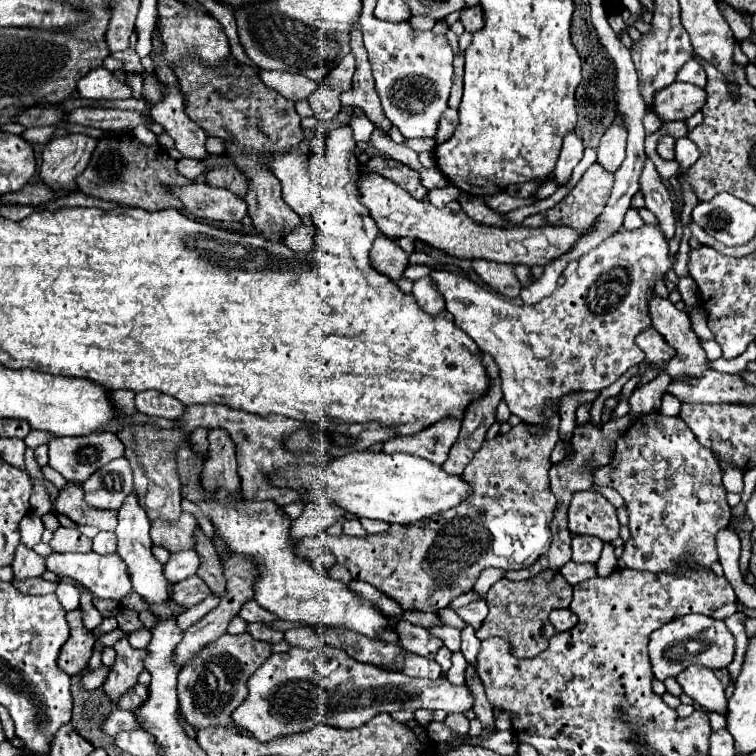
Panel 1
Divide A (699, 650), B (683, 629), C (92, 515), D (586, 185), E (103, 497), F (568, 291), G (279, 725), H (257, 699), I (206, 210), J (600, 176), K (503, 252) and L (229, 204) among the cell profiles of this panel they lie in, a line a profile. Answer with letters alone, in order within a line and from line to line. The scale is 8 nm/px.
A B
C
D J
E
F
G H
I L
K

